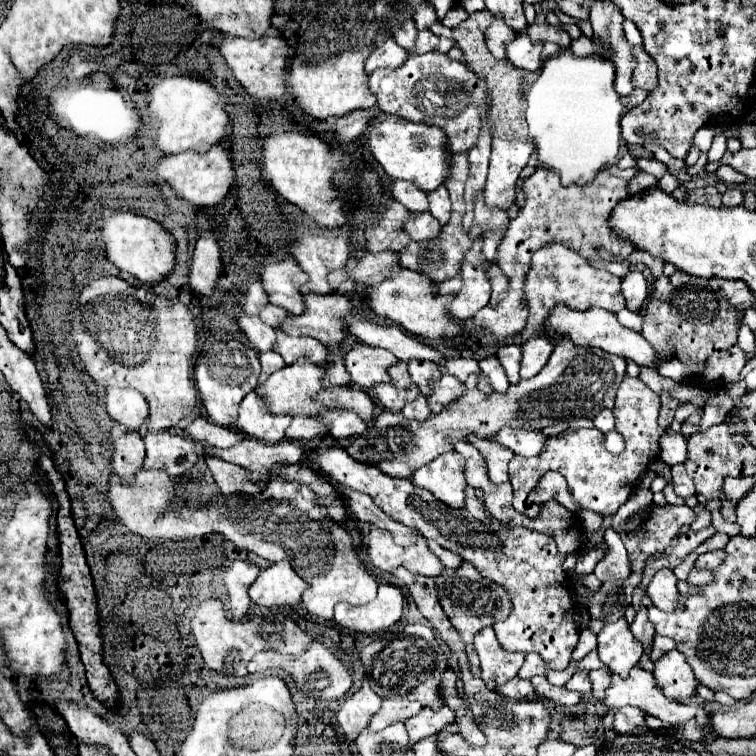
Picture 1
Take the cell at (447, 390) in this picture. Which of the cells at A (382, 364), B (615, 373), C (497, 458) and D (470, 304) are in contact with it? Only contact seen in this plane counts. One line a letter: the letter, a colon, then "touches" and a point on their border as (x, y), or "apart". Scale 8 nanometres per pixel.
A: apart
B: touches (452, 402)
C: apart
D: apart

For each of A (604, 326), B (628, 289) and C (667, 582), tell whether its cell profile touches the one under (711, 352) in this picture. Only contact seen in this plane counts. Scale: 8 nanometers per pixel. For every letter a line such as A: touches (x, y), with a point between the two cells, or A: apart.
A: touches (655, 347)
B: touches (647, 294)
C: apart

